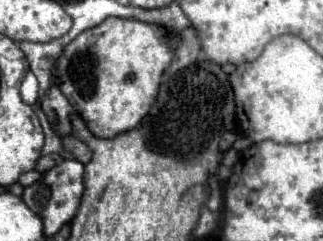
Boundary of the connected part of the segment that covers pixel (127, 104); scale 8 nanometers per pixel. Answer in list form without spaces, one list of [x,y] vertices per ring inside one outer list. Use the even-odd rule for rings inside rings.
[[[108,18],[64,48],[52,76],[94,136],[114,138],[116,134],[136,128],[148,114],[150,106],[156,102],[162,74],[174,56],[164,34],[166,30],[156,24]],[[92,34],[100,34],[100,40],[94,46],[88,46]]]

